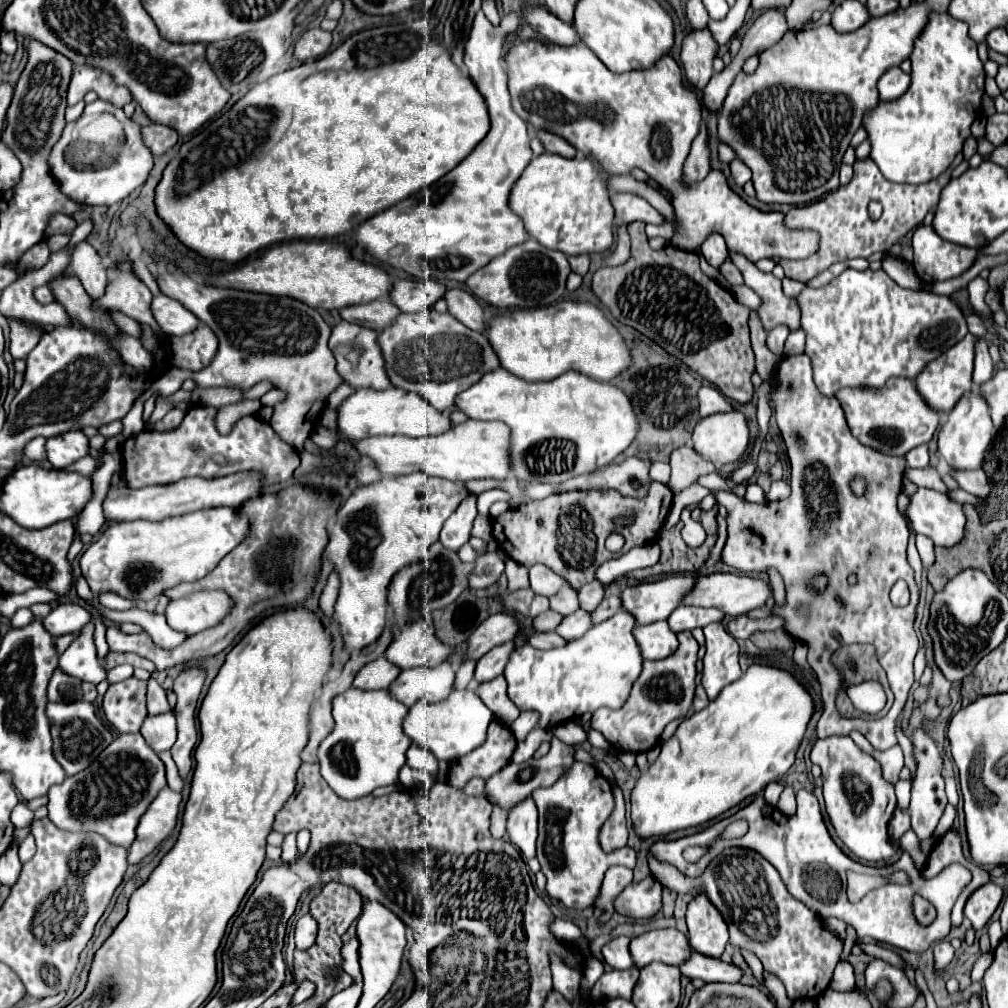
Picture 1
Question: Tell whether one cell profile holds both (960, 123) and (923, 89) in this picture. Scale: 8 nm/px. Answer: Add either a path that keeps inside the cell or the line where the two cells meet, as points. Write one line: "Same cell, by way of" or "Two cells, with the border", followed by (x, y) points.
Same cell, by way of (942, 110)

